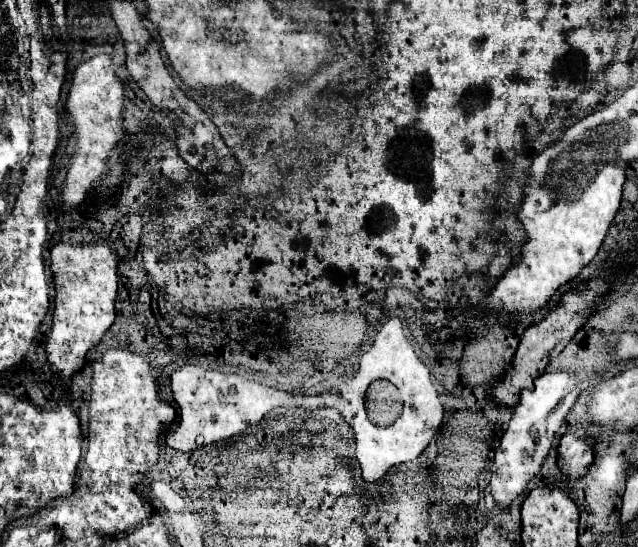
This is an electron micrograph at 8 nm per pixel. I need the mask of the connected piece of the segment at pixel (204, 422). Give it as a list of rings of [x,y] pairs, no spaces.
[[[186,364],[172,376],[174,402],[178,404],[178,424],[168,434],[168,446],[176,450],[196,450],[203,446],[239,435],[248,426],[260,424],[262,418],[276,408],[276,388],[242,378],[238,374],[226,374],[218,370],[204,370],[194,364]]]

